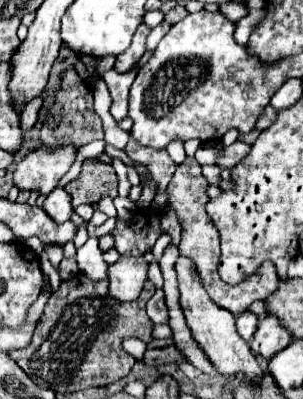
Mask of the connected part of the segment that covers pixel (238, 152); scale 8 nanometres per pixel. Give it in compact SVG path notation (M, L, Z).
M236 140L232 146L228 146L226 150L224 150L224 158L222 160L218 160L218 166L222 168L232 168L232 166L236 166L238 162L242 162L248 154L250 154L251 145L246 144L246 142L242 142L242 140Z

